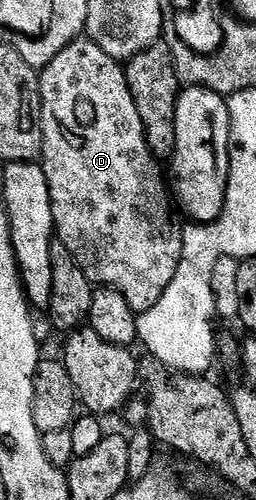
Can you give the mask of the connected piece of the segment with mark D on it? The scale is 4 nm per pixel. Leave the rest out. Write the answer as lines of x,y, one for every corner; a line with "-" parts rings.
80,36
70,42
52,60
48,66
42,67
41,100
43,101
43,157
41,165
47,183
51,189
51,211
55,217
55,233
58,241
69,248
69,252
81,264
85,276
89,276
92,284
99,288
110,288
121,292
125,300
129,300
129,308
133,308
136,315
149,312
161,296
165,296
165,288
173,284
173,276
177,276
177,268
181,264
181,252
183,251
183,226
175,219
176,207
173,205
172,195
169,193
169,182
163,179
163,170
160,159
153,156
149,144
145,140
145,128
141,124
141,116
137,112
137,104
133,104
133,92
129,92
126,69
121,65
120,59
109,56
109,52
101,52
97,44
86,36

